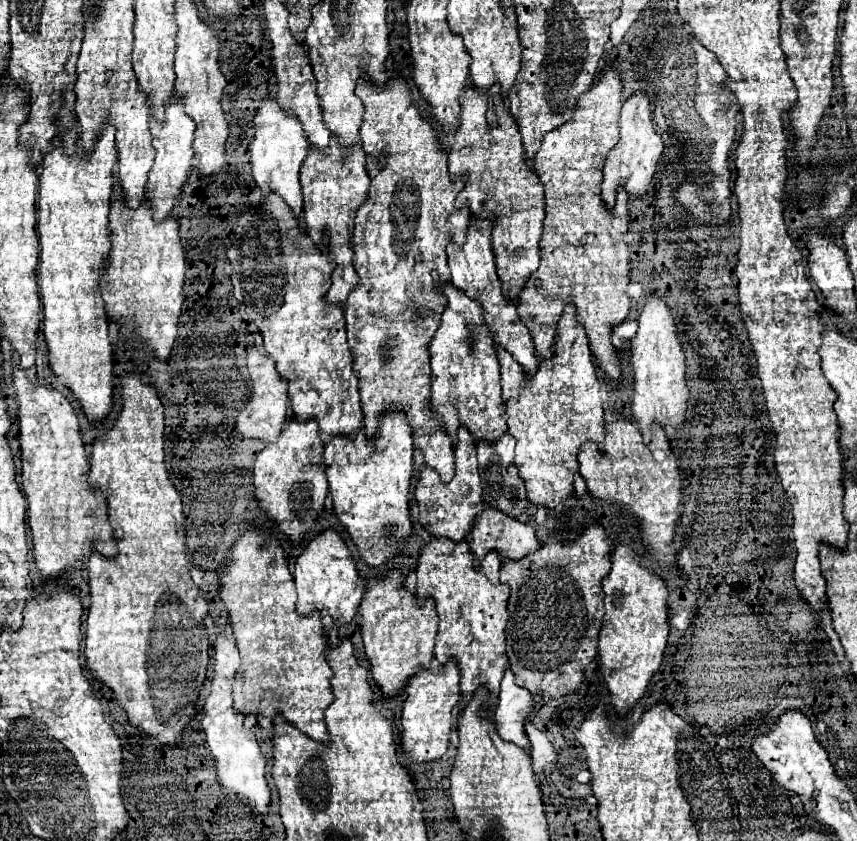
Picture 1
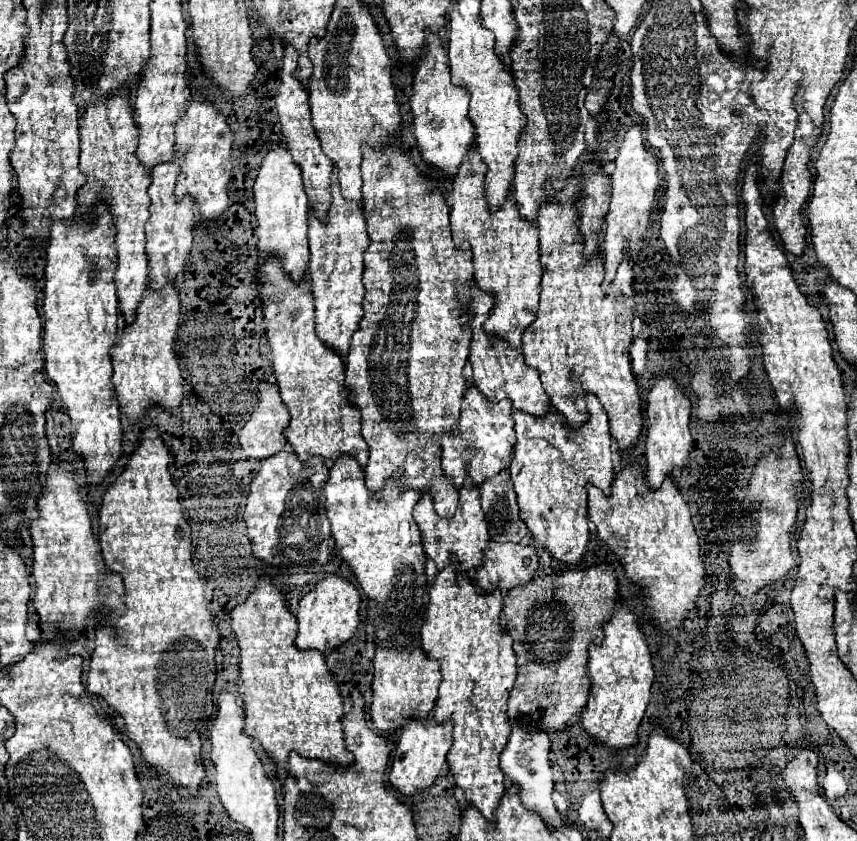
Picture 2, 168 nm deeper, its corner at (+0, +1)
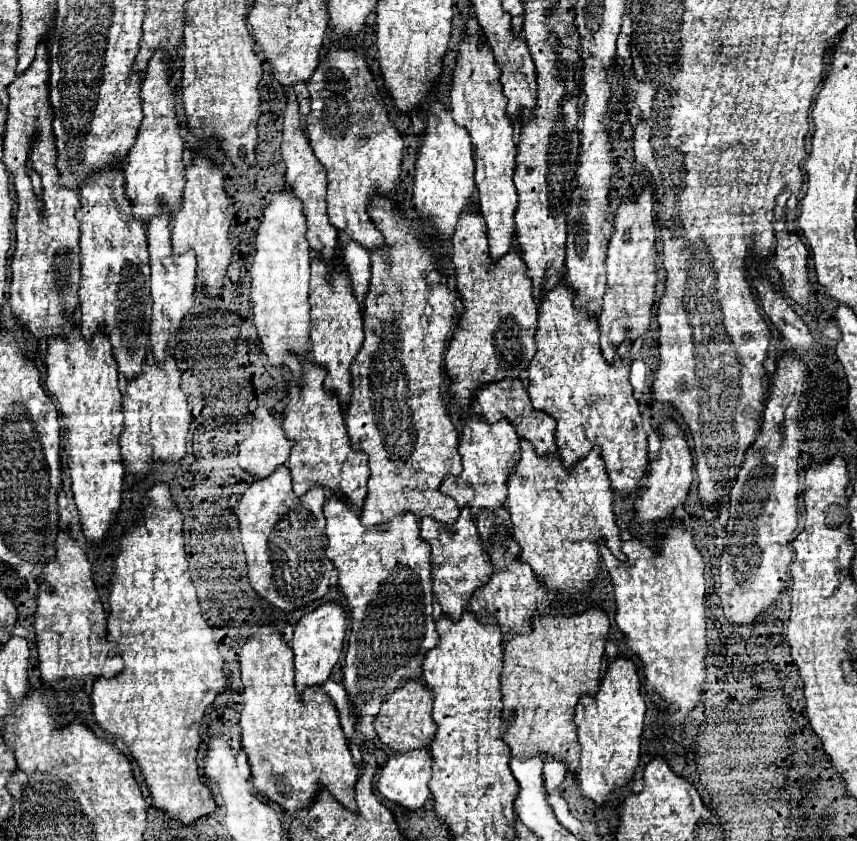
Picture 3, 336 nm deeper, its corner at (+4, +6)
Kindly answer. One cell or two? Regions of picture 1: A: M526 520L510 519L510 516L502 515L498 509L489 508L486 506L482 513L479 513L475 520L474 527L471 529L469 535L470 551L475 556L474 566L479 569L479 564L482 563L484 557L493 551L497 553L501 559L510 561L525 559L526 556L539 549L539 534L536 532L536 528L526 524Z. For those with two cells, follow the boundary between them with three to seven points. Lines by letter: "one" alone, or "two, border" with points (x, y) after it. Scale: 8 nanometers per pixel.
A: one

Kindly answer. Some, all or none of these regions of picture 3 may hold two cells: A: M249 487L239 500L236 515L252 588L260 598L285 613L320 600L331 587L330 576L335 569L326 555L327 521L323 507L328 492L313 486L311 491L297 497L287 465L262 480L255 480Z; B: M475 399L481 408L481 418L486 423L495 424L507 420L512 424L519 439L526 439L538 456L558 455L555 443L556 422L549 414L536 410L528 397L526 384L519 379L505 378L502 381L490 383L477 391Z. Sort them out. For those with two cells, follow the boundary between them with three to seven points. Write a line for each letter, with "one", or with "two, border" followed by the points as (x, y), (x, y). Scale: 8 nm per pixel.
A: one
B: one

